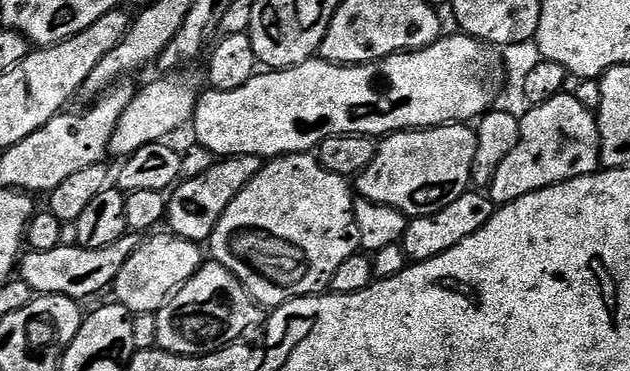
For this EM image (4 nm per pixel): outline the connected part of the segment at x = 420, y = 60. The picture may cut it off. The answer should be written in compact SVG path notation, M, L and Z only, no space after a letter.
M462 33L444 34L433 45L423 47L420 51L403 51L400 55L390 55L384 59L378 59L372 63L357 63L354 65L344 65L341 63L331 63L322 57L312 57L306 59L301 65L296 67L284 67L282 69L267 69L262 73L256 73L252 79L245 81L241 89L229 89L228 91L217 91L207 89L200 94L199 104L195 106L195 117L193 128L195 127L194 142L200 147L209 149L216 157L230 157L233 155L257 155L264 160L270 161L281 155L301 155L311 153L318 148L320 143L325 142L334 135L369 135L372 137L386 137L395 134L396 131L413 131L416 129L430 129L441 127L449 123L466 124L467 119L472 121L492 110L495 99L495 90L499 87L499 78L503 71L499 68L499 59L494 50L488 44L479 42L471 35Z

